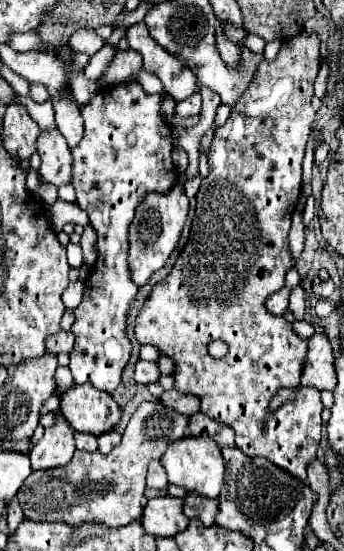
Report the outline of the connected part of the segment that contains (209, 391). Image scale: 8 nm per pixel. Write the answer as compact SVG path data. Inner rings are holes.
M302 30L298 36L292 36L290 40L284 42L282 50L278 52L278 56L268 62L260 62L250 86L246 88L246 92L238 98L238 102L234 104L232 108L232 114L228 118L228 122L224 126L218 126L214 130L214 138L212 138L212 144L210 144L210 152L208 152L208 164L210 164L210 174L202 180L202 186L196 194L196 200L198 200L198 206L196 206L196 222L194 222L194 228L192 228L192 234L190 234L190 240L188 244L182 248L180 256L176 258L176 264L172 266L170 274L160 280L150 296L146 298L144 306L140 308L138 316L136 316L136 326L134 326L134 334L136 334L136 340L140 344L152 344L154 348L160 350L162 356L168 356L174 360L174 388L178 392L184 392L184 394L194 394L200 398L200 412L214 418L216 422L222 422L226 426L230 426L234 432L236 432L236 446L246 452L248 456L262 456L266 460L270 460L272 464L276 464L280 470L288 472L290 476L294 476L296 480L300 482L306 482L306 470L308 470L308 464L316 458L316 450L320 446L320 430L322 430L322 422L320 422L320 412L322 412L322 400L320 400L320 390L318 388L310 388L310 386L302 386L300 384L300 376L302 376L302 370L306 366L306 352L308 352L308 338L300 338L292 324L284 318L284 316L272 316L268 310L266 310L266 298L274 292L278 292L280 288L284 288L284 276L286 272L294 266L294 258L292 258L292 252L290 252L290 246L288 246L288 230L290 230L290 218L292 218L292 212L296 210L296 204L298 204L298 196L300 196L300 186L302 186L302 160L304 160L304 148L306 148L306 140L308 140L308 134L312 130L312 124L314 124L314 118L316 118L316 112L312 110L310 106L310 100L314 96L314 78L318 74L318 68L320 68L320 36L316 32L306 32ZM212 340L224 340L228 344L228 354L222 358L222 360L214 360L210 354L208 354L208 344ZM282 386L290 386L290 388L298 388L298 396L296 396L296 402L290 402L290 404L284 404L280 406L278 410L270 410L270 400L272 396L278 392L278 388Z

